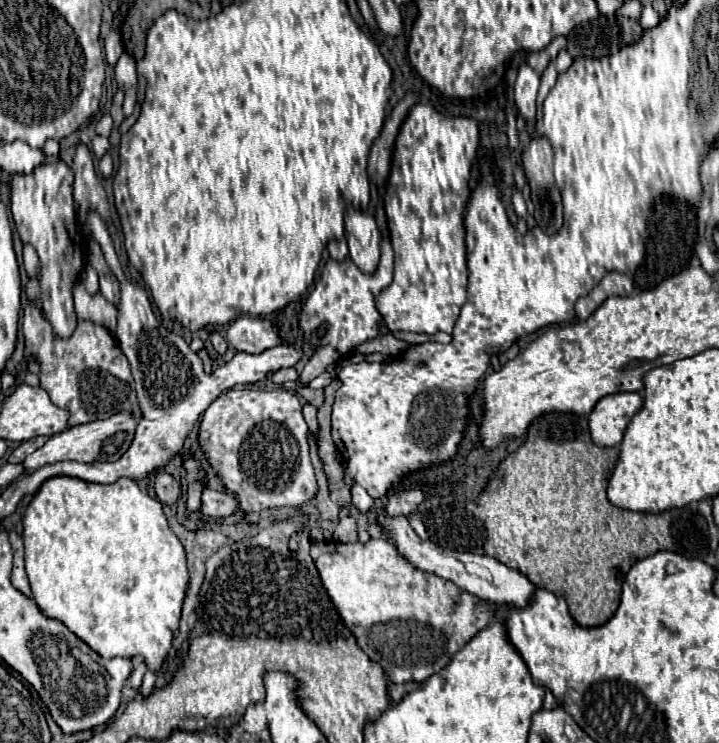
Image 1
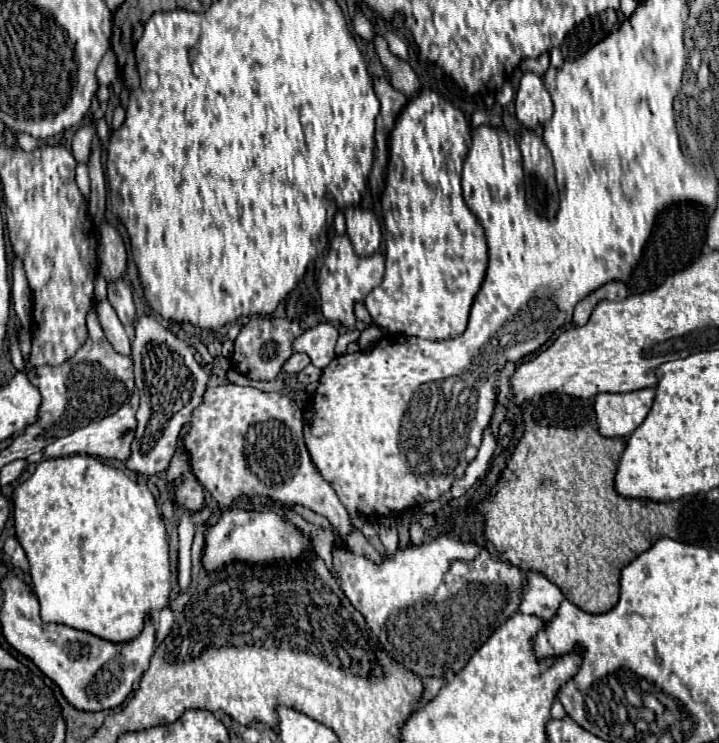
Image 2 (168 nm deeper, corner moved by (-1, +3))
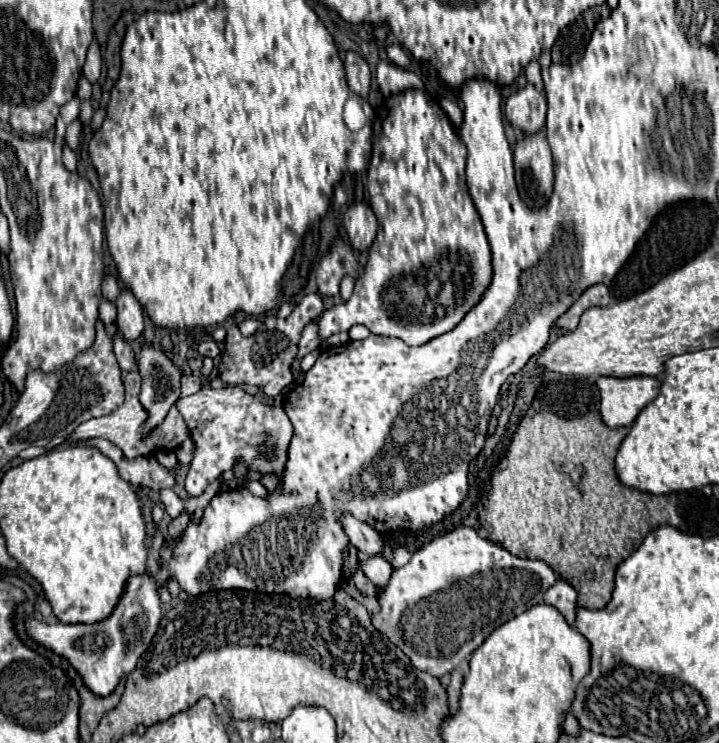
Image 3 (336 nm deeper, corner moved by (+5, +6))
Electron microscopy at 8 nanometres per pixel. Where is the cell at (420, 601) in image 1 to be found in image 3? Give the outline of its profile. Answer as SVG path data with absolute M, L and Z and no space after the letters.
M461 526L431 540L427 546L419 548L411 556L407 566L393 570L387 588L381 590L381 594L377 596L381 612L373 614L373 626L379 632L383 632L395 646L401 648L411 658L415 668L429 672L435 678L443 678L451 670L459 668L467 660L467 656L475 648L479 648L495 628L499 628L513 616L525 612L527 608L541 604L545 590L549 590L549 586L553 586L555 580L557 574L545 562L513 556L501 544L481 538L475 528Z

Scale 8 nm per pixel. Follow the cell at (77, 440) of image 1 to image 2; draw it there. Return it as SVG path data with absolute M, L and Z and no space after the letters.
M133 393L129 405L123 405L117 413L101 419L101 421L95 421L87 427L81 427L65 437L61 437L59 441L47 445L43 449L43 457L45 459L51 459L51 457L69 457L69 455L91 455L91 457L101 457L101 459L117 459L117 461L125 461L131 453L129 445L133 441L133 435L135 435L135 427L137 427L137 421L135 421L135 413L137 413L137 407L139 407L139 395Z

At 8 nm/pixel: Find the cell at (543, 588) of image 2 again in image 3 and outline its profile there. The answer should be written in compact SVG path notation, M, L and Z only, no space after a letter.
M557 580L555 586L545 592L545 604L555 606L573 626L577 614L577 592L573 590L573 586L569 586L565 580Z

